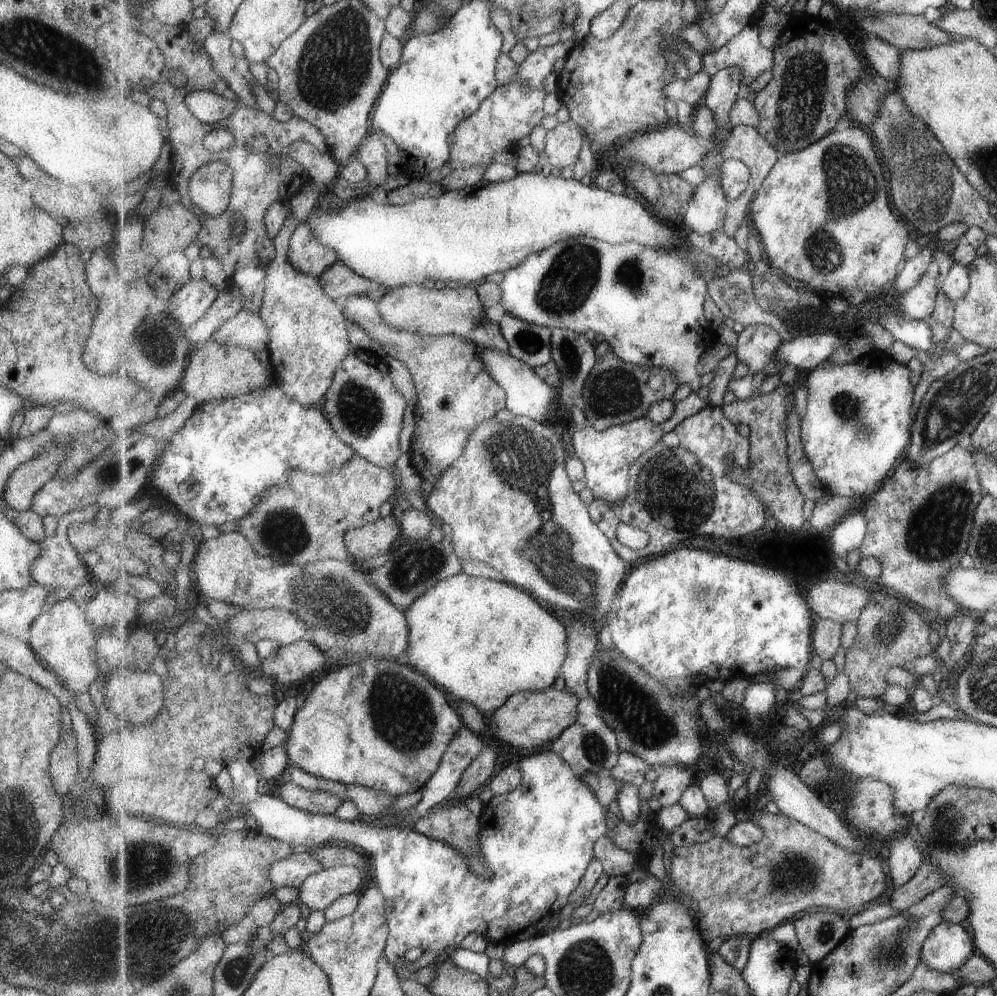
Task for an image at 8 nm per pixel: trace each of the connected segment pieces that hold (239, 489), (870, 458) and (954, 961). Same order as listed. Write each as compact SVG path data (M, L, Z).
M271 386L266 389L258 390L237 398L228 398L225 400L211 401L198 406L193 414L186 420L184 426L177 431L168 442L164 455L158 462L155 472L152 476L152 484L148 486L146 493L156 497L159 502L159 510L165 510L173 513L177 517L185 518L191 522L192 527L196 529L198 526L223 526L227 522L239 522L249 515L251 508L257 506L257 502L261 500L261 496L265 494L265 486L269 484L281 484L285 486L291 480L291 472L293 470L303 470L303 472L311 472L312 475L328 475L335 468L343 468L357 454L356 450L339 436L335 430L334 424L331 422L330 416L325 412L323 405L305 406L299 401L287 396L279 386Z
M874 350L850 364L825 364L807 373L808 403L802 418L802 439L817 476L833 495L869 498L886 481L895 462L914 438L915 386L907 365L895 362L885 351Z
M943 921L935 926L924 944L922 964L954 976L975 952L974 937L971 938L961 924Z

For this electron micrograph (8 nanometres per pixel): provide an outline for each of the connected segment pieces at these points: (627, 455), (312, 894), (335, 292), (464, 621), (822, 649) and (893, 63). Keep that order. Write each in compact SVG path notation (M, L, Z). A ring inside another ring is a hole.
M691 393L676 404L675 414L663 424L657 424L649 417L645 417L604 431L599 431L589 424L581 431L576 430L572 436L574 454L581 458L586 466L585 486L590 489L594 499L601 499L612 505L621 505L630 491L631 469L641 456L652 449L666 434L675 430L681 422L709 406L711 404L707 399Z
M340 866L332 869L325 869L316 875L311 875L305 880L300 888L299 903L306 904L311 911L326 911L337 899L342 896L359 893L359 888L363 884L365 874L357 867Z
M344 262L335 264L331 270L327 270L317 278L323 292L331 298L339 298L341 294L359 294L367 292L369 282L363 278L355 278L355 271Z
M465 572L440 580L429 593L405 610L410 624L407 664L426 674L455 702L473 703L481 712L495 712L516 692L542 691L553 687L568 657L565 626L545 610L541 601L507 581L474 577Z
M816 616L814 624L814 654L823 662L832 661L842 646L844 624Z
M872 37L862 42L862 55L875 72L883 78L895 82L900 75L902 52L890 42Z

